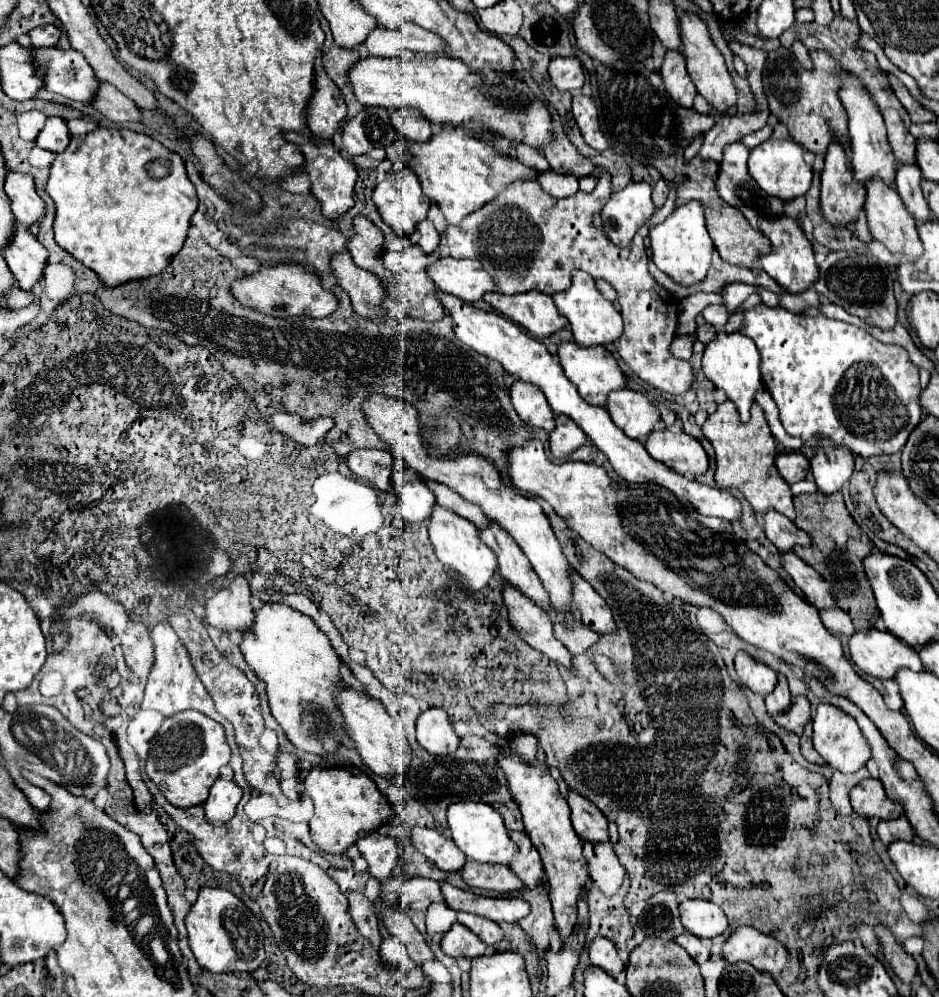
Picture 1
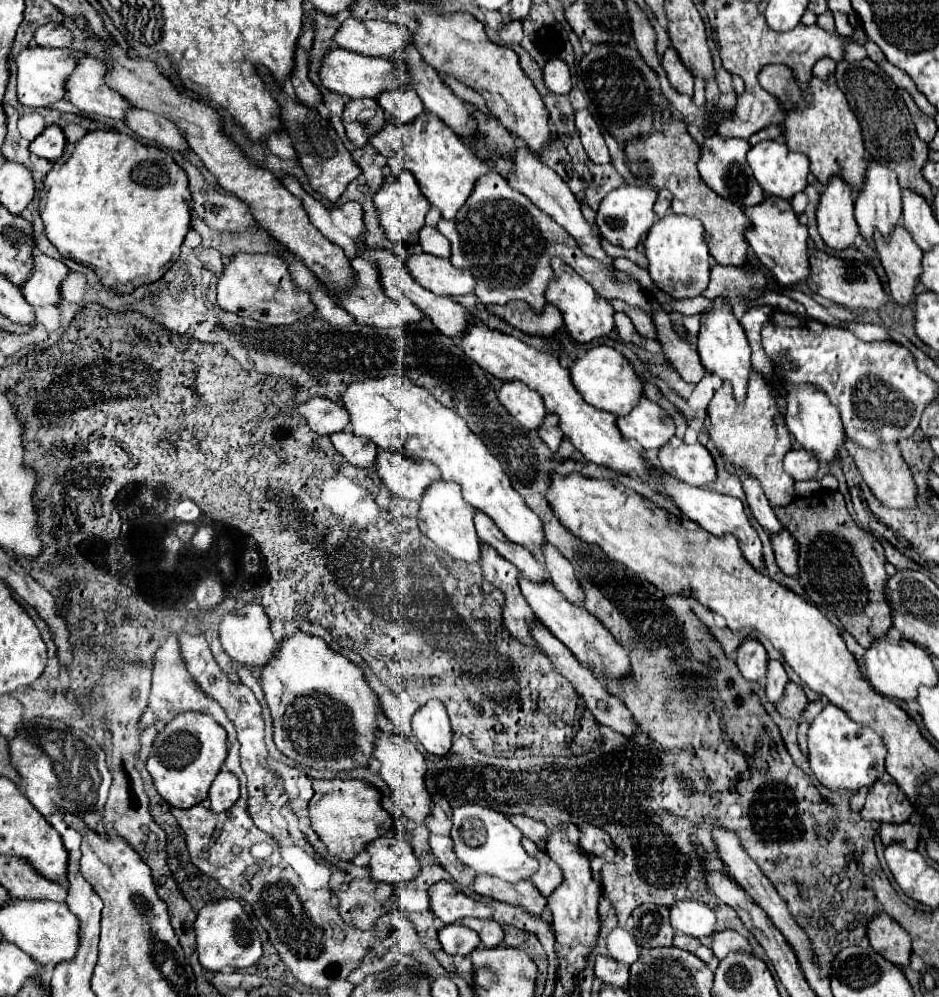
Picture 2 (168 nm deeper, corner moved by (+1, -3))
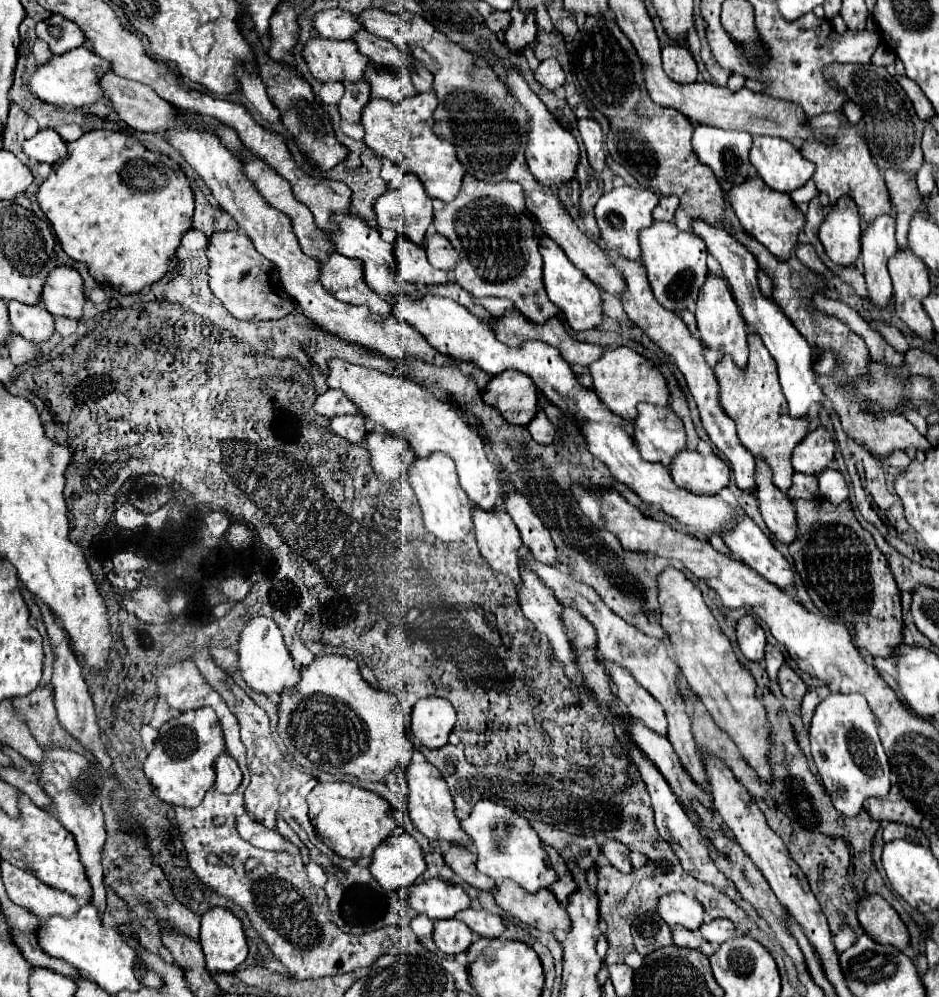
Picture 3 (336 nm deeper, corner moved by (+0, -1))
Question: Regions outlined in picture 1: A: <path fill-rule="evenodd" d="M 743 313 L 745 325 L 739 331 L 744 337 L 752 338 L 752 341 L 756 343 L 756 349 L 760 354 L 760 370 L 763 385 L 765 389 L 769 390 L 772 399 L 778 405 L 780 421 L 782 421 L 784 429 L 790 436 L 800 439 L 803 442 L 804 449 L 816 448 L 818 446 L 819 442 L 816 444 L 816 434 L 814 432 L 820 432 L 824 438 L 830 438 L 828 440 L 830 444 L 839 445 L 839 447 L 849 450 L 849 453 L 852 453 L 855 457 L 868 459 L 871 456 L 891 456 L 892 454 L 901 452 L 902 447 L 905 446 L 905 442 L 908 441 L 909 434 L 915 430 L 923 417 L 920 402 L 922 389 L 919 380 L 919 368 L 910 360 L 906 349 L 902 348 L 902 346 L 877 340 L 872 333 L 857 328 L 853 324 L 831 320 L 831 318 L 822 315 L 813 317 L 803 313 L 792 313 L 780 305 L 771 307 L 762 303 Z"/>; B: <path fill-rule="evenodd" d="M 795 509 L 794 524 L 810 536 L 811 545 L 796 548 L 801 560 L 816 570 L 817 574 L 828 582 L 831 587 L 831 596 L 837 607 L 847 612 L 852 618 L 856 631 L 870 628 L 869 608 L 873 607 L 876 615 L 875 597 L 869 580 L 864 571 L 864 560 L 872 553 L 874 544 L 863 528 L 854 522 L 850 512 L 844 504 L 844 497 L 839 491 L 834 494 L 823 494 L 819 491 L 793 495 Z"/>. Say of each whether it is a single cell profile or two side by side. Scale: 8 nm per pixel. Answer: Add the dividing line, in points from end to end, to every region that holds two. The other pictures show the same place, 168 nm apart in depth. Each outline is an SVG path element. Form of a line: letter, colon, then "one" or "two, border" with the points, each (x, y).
A: one
B: one

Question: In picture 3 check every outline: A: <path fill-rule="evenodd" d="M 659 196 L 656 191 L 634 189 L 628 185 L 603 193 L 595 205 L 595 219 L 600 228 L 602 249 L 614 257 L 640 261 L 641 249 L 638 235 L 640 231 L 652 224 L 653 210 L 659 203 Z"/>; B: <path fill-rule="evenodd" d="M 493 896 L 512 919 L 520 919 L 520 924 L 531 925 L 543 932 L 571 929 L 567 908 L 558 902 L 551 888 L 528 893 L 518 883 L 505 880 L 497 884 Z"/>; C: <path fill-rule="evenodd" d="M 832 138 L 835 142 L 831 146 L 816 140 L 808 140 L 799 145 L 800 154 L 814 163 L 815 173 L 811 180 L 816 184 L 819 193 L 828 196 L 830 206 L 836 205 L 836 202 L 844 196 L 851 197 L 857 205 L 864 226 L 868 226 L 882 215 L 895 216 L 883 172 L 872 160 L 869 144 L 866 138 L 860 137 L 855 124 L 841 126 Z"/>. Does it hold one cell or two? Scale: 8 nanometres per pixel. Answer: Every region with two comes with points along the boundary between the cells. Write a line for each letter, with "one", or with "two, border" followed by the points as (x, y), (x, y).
A: one
B: one
C: one

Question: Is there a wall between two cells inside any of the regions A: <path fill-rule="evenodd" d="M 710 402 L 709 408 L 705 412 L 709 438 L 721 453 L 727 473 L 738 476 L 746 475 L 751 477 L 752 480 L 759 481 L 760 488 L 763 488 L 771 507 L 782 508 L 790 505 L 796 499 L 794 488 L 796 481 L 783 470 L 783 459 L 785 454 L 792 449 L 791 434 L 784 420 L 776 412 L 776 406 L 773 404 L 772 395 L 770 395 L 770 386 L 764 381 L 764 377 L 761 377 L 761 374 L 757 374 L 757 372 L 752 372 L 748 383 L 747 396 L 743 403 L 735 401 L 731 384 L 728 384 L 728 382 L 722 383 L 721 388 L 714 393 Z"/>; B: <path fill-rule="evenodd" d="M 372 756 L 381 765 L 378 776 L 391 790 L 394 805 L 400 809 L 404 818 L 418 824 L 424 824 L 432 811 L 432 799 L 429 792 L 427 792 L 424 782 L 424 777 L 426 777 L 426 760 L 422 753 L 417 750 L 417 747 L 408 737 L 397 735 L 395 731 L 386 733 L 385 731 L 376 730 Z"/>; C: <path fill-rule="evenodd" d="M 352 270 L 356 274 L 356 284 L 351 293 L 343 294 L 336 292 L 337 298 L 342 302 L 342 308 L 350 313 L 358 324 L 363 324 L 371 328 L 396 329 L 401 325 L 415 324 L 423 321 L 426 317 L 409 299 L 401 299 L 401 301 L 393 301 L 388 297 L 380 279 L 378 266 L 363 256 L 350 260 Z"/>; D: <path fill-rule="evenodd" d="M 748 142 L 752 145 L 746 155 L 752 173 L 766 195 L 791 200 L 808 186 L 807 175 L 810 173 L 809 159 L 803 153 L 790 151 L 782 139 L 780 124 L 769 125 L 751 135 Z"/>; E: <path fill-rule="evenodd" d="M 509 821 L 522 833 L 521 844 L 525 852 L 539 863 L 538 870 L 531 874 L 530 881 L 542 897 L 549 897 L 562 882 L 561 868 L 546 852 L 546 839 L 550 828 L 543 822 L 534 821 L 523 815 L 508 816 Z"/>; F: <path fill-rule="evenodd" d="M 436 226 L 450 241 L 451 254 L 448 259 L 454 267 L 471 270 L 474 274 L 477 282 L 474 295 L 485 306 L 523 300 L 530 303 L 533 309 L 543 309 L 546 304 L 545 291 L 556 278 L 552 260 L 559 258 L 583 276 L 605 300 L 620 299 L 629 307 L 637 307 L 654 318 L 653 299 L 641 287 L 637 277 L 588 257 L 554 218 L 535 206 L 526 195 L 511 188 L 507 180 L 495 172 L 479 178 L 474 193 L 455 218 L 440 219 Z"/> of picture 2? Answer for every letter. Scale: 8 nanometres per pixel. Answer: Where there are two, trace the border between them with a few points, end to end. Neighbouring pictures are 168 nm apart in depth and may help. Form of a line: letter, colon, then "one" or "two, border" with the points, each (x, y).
A: one
B: one
C: one
D: two, border (781, 139), (760, 139), (752, 146)
E: two, border (522, 837), (527, 836), (545, 850)
F: one

